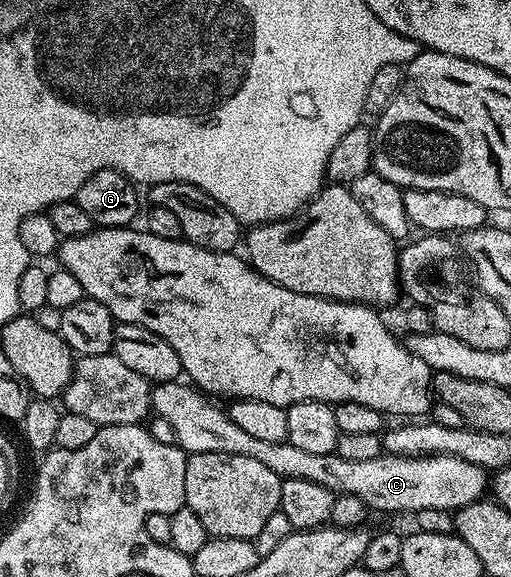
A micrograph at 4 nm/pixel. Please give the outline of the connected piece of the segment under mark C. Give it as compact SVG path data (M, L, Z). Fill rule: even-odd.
M176 380L173 382L160 382L151 391L151 408L152 411L158 417L169 420L169 425L173 427L175 433L175 440L177 445L182 450L186 450L188 455L204 454L205 452L217 452L218 454L232 454L233 456L253 456L253 460L258 460L259 463L265 464L265 468L270 468L271 471L277 472L277 476L281 479L284 478L296 478L297 480L313 480L315 484L321 484L323 488L329 488L334 495L348 494L349 496L357 496L364 502L364 504L372 511L375 510L448 510L448 512L454 512L462 508L465 504L473 504L480 501L484 497L483 494L488 493L489 490L489 474L488 471L482 470L477 464L471 464L469 460L461 460L457 456L449 456L448 454L422 454L416 458L410 458L409 456L401 456L400 454L388 454L384 453L382 456L373 460L345 460L337 453L334 454L322 454L321 452L304 452L302 448L297 448L291 442L274 442L273 440L256 440L250 432L244 432L244 430L233 424L233 420L227 415L226 409L221 405L214 406L212 399L208 395L200 392L194 385L188 384L183 380Z

